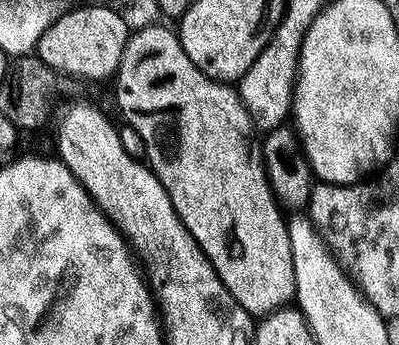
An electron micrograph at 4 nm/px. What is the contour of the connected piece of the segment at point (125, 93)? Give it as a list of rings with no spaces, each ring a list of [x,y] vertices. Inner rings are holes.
[[[145,26],[142,30],[134,29],[129,35],[127,44],[123,48],[123,56],[119,60],[119,68],[115,75],[117,82],[117,106],[121,109],[124,125],[135,128],[142,137],[144,146],[144,161],[150,170],[163,184],[167,196],[171,196],[171,204],[179,216],[179,220],[195,236],[199,248],[207,256],[207,260],[215,268],[219,280],[231,292],[231,296],[242,306],[245,311],[254,316],[272,314],[274,310],[288,307],[296,299],[297,289],[295,288],[295,264],[291,260],[291,236],[289,235],[289,224],[277,197],[269,187],[269,176],[265,173],[265,157],[261,155],[261,143],[259,131],[254,126],[243,100],[237,94],[236,89],[230,83],[216,82],[211,76],[202,72],[183,52],[183,44],[176,29],[168,30],[165,26]]]

